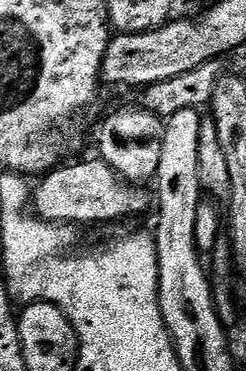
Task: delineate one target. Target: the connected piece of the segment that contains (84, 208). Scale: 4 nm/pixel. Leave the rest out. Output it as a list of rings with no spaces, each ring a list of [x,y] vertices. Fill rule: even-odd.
[[[101,160],[95,162],[75,162],[60,164],[54,170],[38,179],[39,187],[33,190],[33,210],[44,222],[52,224],[71,224],[91,226],[94,222],[119,222],[122,218],[135,218],[147,210],[147,194],[142,185],[123,181],[118,174]]]

